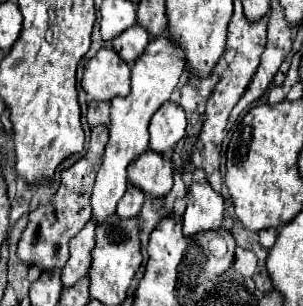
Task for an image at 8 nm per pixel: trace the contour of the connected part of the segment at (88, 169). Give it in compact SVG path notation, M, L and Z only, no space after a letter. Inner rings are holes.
M104 127L92 129L86 153L72 167L60 171L60 185L58 185L58 191L54 193L54 197L28 215L28 225L18 241L18 251L16 251L18 259L24 265L28 265L28 267L38 265L42 271L64 267L64 263L68 259L70 239L92 217L90 191L94 185L94 175L98 173L98 167L102 167L102 155L104 155L106 143L108 143L108 129L104 129Z

